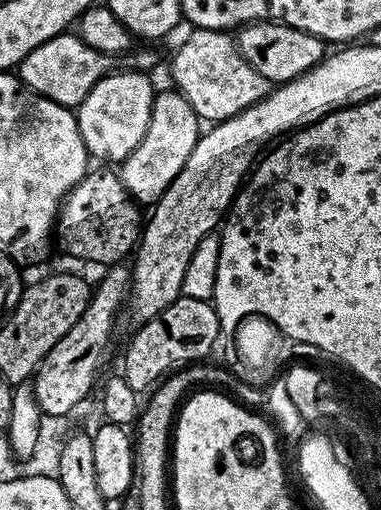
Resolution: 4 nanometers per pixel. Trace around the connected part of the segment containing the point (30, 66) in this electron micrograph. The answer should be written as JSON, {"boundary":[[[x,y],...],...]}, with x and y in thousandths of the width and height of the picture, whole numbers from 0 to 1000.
{"boundary":[[[147,65],[129,80],[97,88],[76,112],[66,112],[50,122],[45,145],[52,163],[73,178],[94,178],[102,186],[115,186],[129,198],[150,198],[163,210],[189,214],[205,212],[207,204],[223,198],[228,184],[278,147],[294,145],[291,131],[307,124],[304,110],[278,108],[210,76],[205,67],[165,69]]]}

